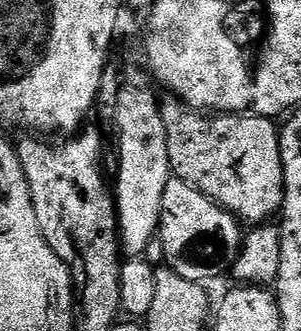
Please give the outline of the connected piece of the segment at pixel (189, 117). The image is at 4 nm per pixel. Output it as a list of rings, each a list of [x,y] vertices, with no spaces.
[[[167,97],[167,100],[164,98],[159,112],[165,121],[165,141],[169,145],[169,165],[174,178],[205,193],[205,197],[224,207],[243,225],[263,225],[282,212],[283,162],[279,148],[280,128],[274,127],[270,118],[250,113],[215,113],[208,117],[174,97]]]

